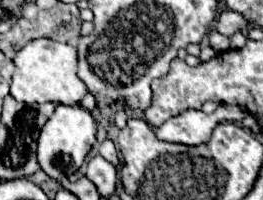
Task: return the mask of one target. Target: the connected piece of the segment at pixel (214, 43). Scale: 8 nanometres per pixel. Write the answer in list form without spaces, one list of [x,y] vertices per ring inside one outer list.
[[[215,29],[209,33],[209,41],[211,41],[211,47],[215,49],[215,53],[219,55],[219,53],[225,53],[225,51],[229,51],[231,47],[229,47],[229,37],[227,35],[221,35],[221,33],[217,33]]]

